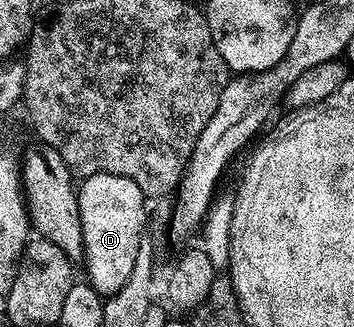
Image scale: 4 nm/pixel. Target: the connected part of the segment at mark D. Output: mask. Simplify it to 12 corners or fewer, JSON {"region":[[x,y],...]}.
{"region":[[93,174],[78,185],[82,263],[106,298],[145,239],[143,192]]}

